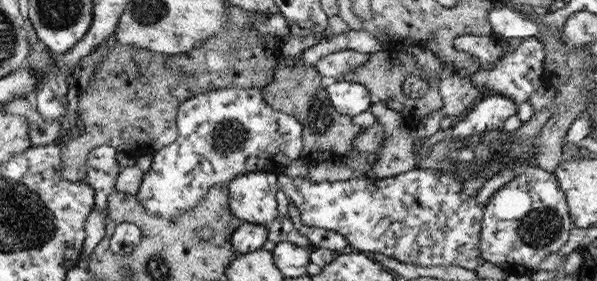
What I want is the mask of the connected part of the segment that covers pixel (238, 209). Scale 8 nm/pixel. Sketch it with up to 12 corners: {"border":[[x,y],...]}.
{"border":[[248,172],[229,183],[244,223],[279,216],[278,175]]}

